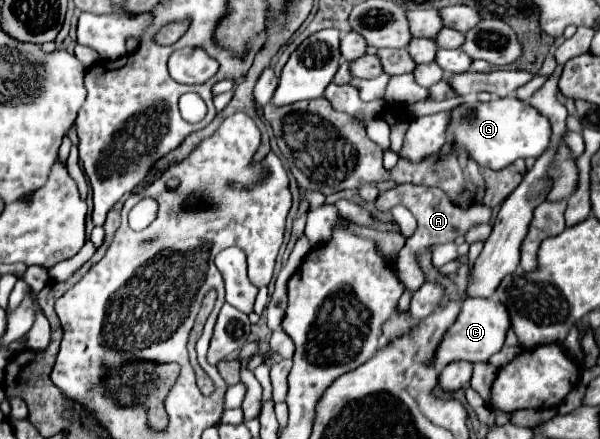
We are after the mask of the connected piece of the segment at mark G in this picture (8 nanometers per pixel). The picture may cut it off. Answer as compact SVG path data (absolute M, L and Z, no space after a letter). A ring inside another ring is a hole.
M514 96L480 102L468 108L468 102L452 112L450 132L456 146L464 146L468 154L490 170L502 170L518 158L538 158L550 144L550 120L534 110L528 100L518 100Z

